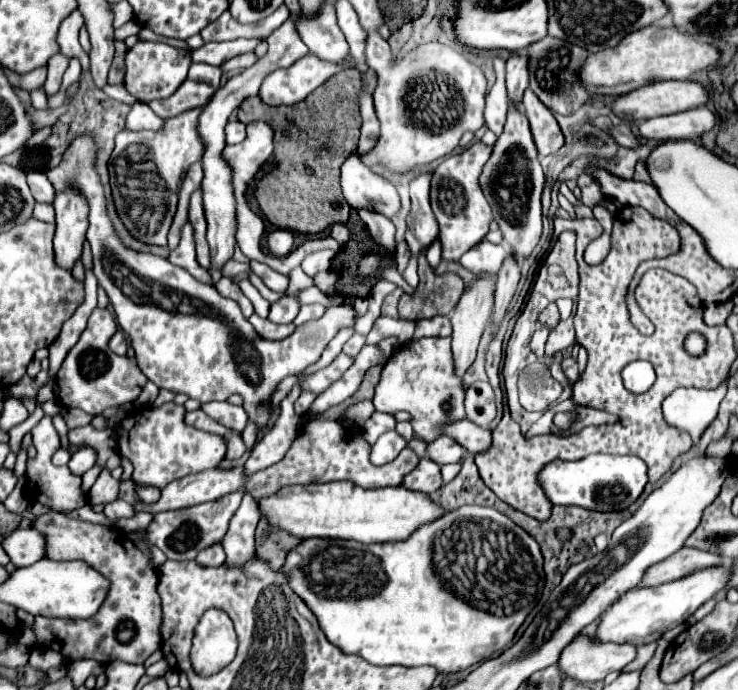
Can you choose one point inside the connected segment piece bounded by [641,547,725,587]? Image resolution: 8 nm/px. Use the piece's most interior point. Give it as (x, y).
(686, 560)

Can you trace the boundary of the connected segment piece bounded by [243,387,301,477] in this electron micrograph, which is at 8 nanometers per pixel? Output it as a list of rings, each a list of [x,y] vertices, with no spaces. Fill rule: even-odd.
[[[293,389],[281,403],[281,413],[279,419],[275,421],[275,425],[271,429],[265,431],[265,435],[261,437],[261,441],[253,447],[247,463],[245,463],[245,477],[249,477],[249,473],[257,473],[261,469],[267,469],[269,465],[281,461],[281,457],[285,457],[285,453],[289,451],[289,445],[293,443],[293,437],[297,437],[297,429],[301,419],[295,415],[293,411],[293,403],[297,401],[301,389]]]

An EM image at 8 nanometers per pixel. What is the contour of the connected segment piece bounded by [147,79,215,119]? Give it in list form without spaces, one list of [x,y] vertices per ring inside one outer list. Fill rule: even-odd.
[[[187,79],[171,97],[159,99],[159,101],[147,101],[147,105],[157,115],[169,119],[169,117],[175,117],[175,115],[179,115],[183,111],[205,107],[213,99],[213,95],[215,95],[213,87]]]

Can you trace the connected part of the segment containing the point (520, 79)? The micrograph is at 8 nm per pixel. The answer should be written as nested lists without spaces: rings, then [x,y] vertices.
[[[513,53],[507,59],[507,91],[513,103],[521,103],[523,91],[529,85],[529,57],[525,53]]]

